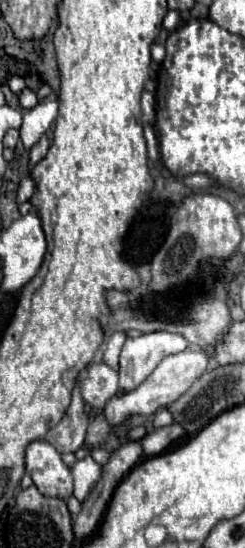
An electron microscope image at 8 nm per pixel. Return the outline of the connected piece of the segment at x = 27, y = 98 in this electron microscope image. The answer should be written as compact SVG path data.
M25 87L25 89L19 93L19 105L21 105L21 109L29 111L29 109L33 109L37 103L39 103L39 99L37 99L37 93L35 93L35 91L31 91L31 89Z

